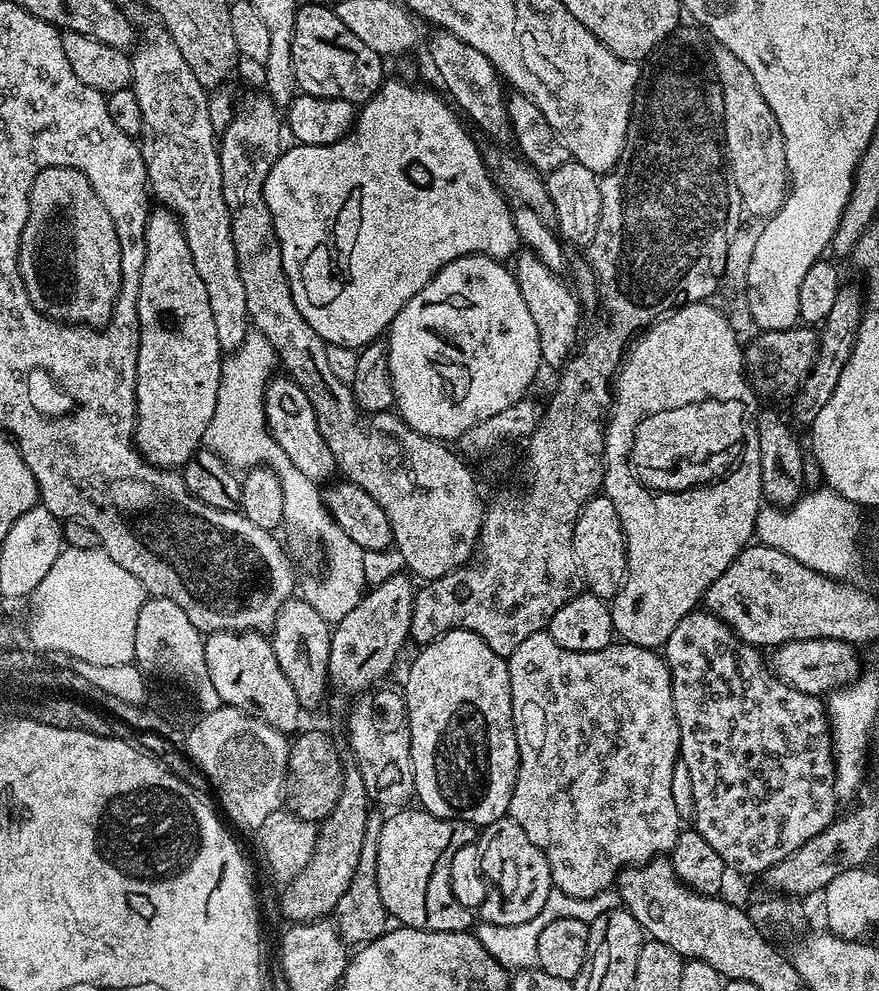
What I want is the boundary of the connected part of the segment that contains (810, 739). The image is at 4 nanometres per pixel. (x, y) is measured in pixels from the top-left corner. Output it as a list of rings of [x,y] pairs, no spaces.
[[[697,610],[686,614],[670,638],[664,643],[662,655],[668,663],[670,678],[672,679],[672,693],[674,694],[674,714],[678,718],[680,731],[680,759],[686,762],[686,770],[690,770],[690,782],[694,785],[694,828],[710,842],[710,846],[722,858],[725,869],[729,873],[741,872],[744,876],[759,877],[770,866],[790,858],[794,850],[806,846],[810,838],[822,834],[822,830],[829,828],[833,820],[837,819],[836,804],[836,758],[832,754],[832,726],[828,718],[825,701],[818,696],[811,696],[776,677],[776,673],[762,657],[761,649],[755,644],[748,644],[736,637],[735,632],[724,624],[717,616],[707,610]]]

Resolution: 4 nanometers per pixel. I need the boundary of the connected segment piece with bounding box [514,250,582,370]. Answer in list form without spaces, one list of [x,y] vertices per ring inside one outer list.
[[[517,251],[514,257],[514,275],[522,290],[522,298],[530,309],[534,327],[538,330],[541,361],[547,367],[549,364],[553,370],[559,370],[564,367],[564,361],[582,339],[582,331],[580,332],[582,301],[570,287],[569,281],[567,284],[561,273],[550,270],[550,266],[546,266],[546,262],[542,262],[542,258],[538,258],[538,254],[533,252]]]

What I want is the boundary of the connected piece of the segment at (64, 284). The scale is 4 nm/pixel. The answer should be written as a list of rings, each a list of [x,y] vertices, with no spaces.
[[[47,168],[34,178],[34,186],[30,190],[28,199],[28,217],[26,226],[22,230],[20,239],[20,273],[22,282],[26,286],[26,294],[30,302],[43,316],[49,316],[51,320],[59,320],[66,324],[79,324],[81,326],[103,326],[112,318],[112,307],[116,305],[116,299],[122,286],[122,250],[118,246],[118,234],[114,234],[114,222],[110,214],[106,211],[106,206],[102,206],[102,198],[94,194],[92,181],[86,178],[77,168]]]

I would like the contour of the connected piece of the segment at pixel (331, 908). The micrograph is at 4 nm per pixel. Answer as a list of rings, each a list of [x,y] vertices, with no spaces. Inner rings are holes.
[[[354,762],[345,763],[344,785],[338,806],[334,806],[332,813],[318,824],[316,853],[296,877],[287,881],[285,888],[288,889],[280,896],[280,908],[288,922],[320,922],[335,913],[338,898],[346,894],[346,886],[350,886],[354,878],[369,815],[370,801],[366,794],[366,782],[362,782],[360,767]]]

